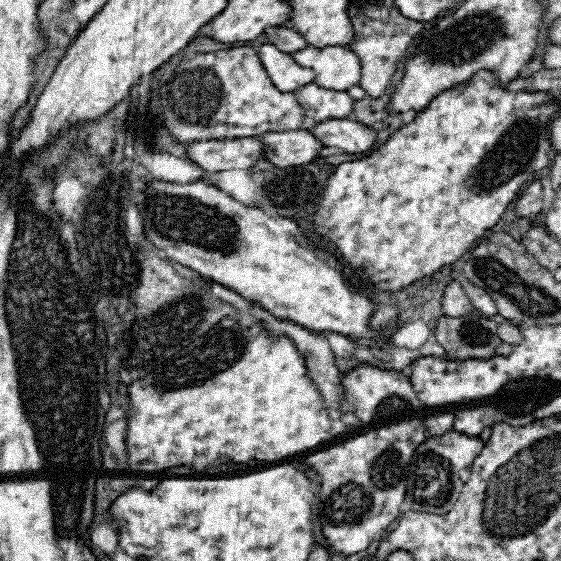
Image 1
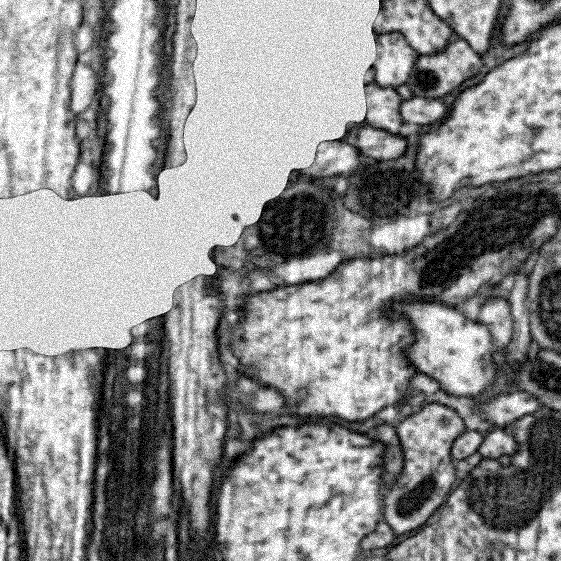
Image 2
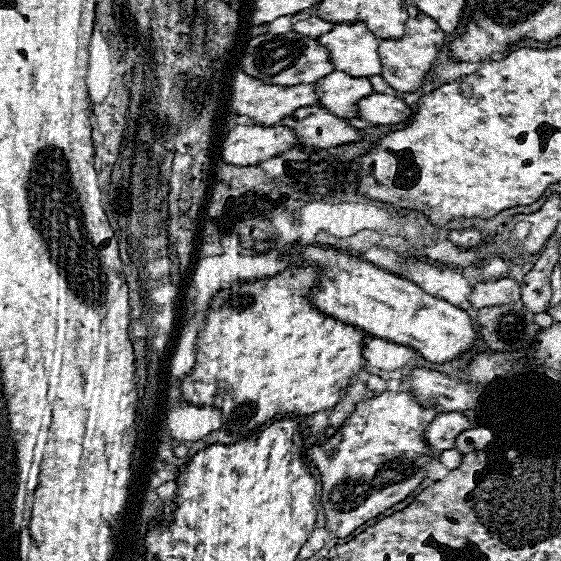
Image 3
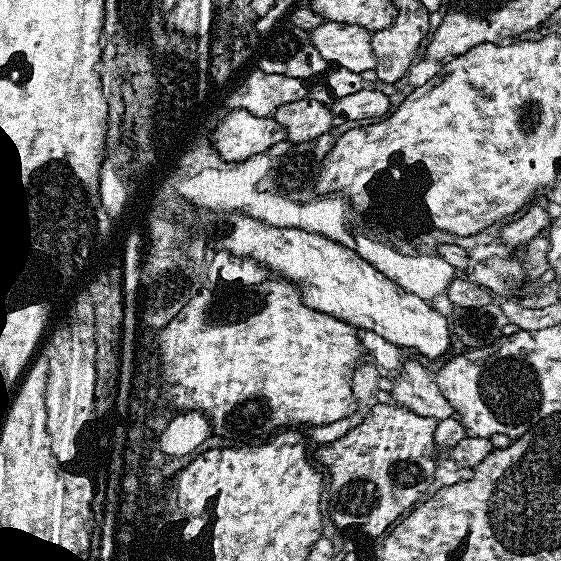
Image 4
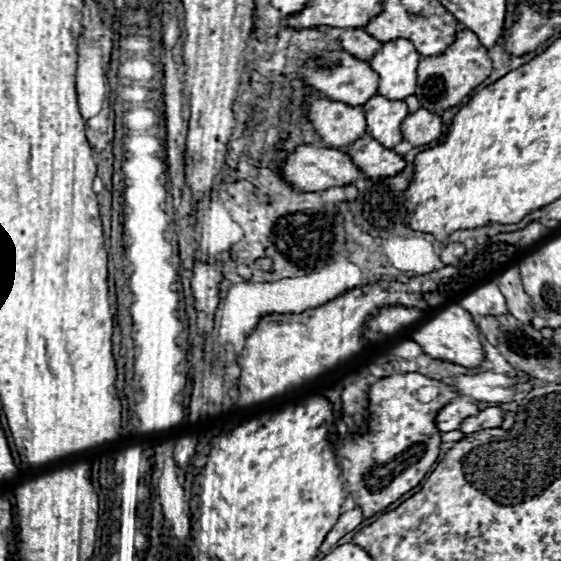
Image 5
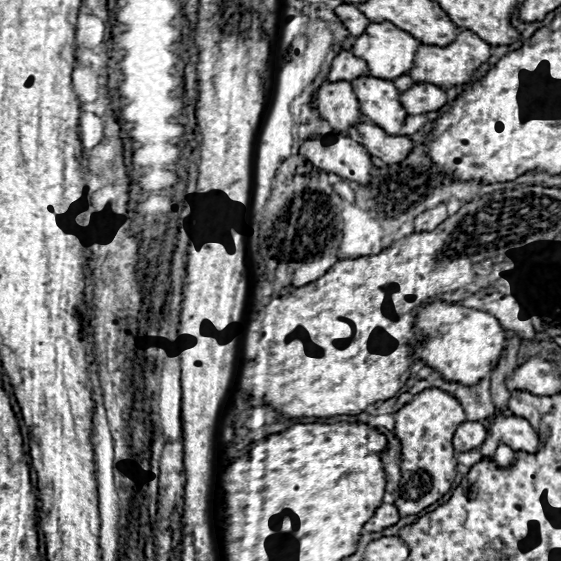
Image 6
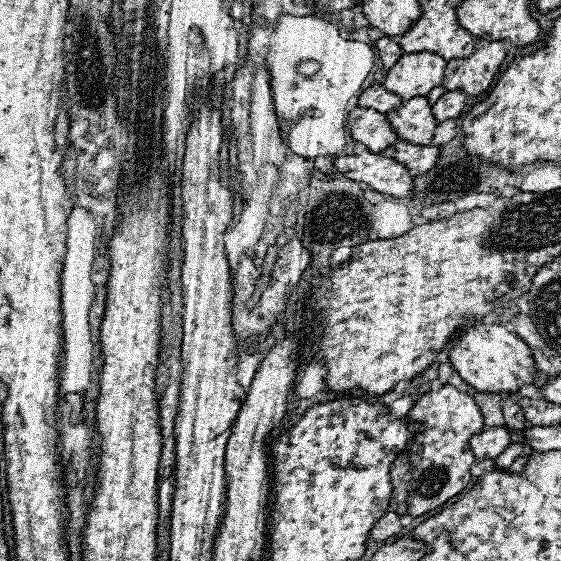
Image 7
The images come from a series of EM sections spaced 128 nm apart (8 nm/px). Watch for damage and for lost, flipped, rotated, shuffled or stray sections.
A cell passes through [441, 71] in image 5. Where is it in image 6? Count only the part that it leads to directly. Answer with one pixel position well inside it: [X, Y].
[433, 65]

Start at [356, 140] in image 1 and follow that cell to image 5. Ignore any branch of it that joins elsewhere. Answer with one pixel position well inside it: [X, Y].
[422, 128]

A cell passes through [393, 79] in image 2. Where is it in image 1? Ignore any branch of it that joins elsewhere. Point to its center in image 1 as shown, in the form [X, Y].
[337, 68]

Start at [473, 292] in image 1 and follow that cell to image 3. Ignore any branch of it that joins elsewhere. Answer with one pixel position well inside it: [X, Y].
[465, 238]

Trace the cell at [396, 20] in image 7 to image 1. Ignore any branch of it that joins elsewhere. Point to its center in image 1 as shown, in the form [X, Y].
[245, 18]

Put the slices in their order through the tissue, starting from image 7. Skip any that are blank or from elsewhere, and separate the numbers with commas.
7, 6, 2, 5, 3, 4, 1

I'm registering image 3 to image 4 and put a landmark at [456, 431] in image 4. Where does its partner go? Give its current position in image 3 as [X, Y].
[451, 428]

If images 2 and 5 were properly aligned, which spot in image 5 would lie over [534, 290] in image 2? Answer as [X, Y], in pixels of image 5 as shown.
[522, 283]

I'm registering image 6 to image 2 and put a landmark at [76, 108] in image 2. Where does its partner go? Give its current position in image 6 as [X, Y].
[85, 111]

